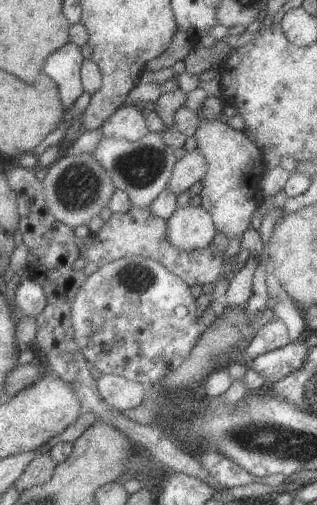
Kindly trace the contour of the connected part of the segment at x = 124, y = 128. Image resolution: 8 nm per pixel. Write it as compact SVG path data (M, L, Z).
M129 102L119 107L104 122L101 129L103 137L121 137L128 141L141 140L150 132L148 126L146 126L143 109Z

